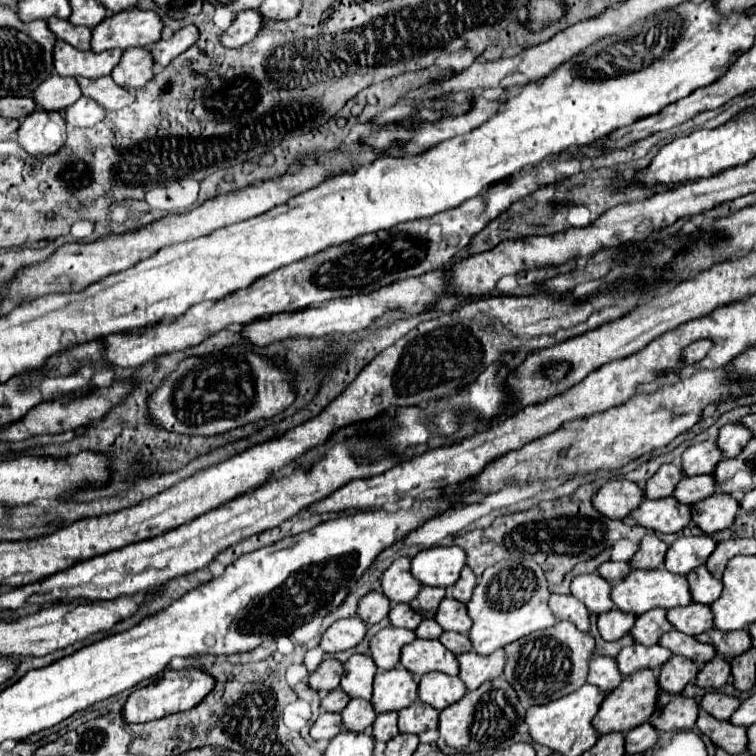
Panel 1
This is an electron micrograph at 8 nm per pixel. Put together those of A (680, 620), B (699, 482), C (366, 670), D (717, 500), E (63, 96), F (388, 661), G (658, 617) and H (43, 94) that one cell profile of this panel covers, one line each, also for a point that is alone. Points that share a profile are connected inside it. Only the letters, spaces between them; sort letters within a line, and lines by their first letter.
A
B
C
D
E H
F
G

